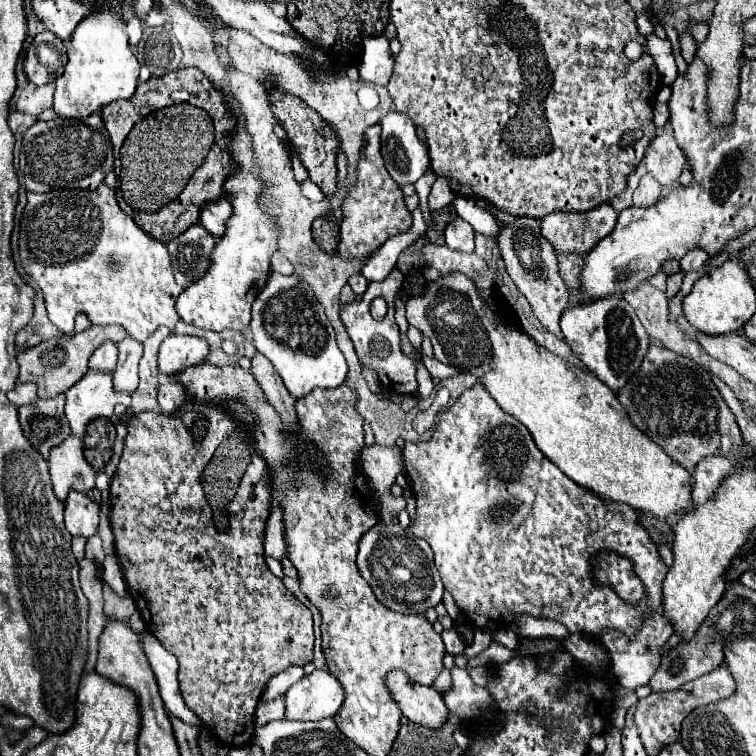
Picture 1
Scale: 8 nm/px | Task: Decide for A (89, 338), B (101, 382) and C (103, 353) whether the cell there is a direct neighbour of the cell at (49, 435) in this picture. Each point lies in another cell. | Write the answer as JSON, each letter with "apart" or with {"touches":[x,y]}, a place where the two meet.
{"A":{"touches":[51,397]},"B":{"touches":[65,416]},"C":"apart"}

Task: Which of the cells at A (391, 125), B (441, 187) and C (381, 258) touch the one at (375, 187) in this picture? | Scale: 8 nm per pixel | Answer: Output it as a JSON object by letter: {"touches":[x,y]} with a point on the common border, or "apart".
{"A":{"touches":[383,160]},"B":"apart","C":{"touches":[393,236]}}

